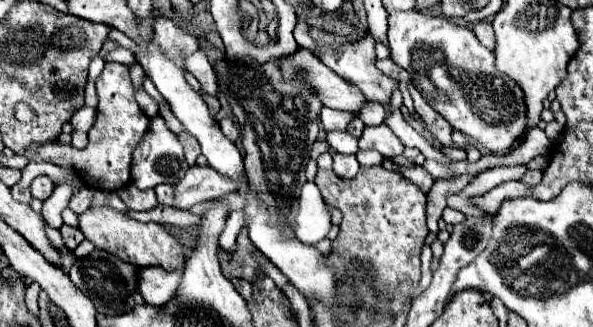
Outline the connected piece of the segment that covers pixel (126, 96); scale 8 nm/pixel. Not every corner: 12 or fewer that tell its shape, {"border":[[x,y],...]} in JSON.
{"border":[[107,62],[87,148],[53,140],[25,158],[73,168],[91,190],[131,180],[149,128],[129,68]]}

